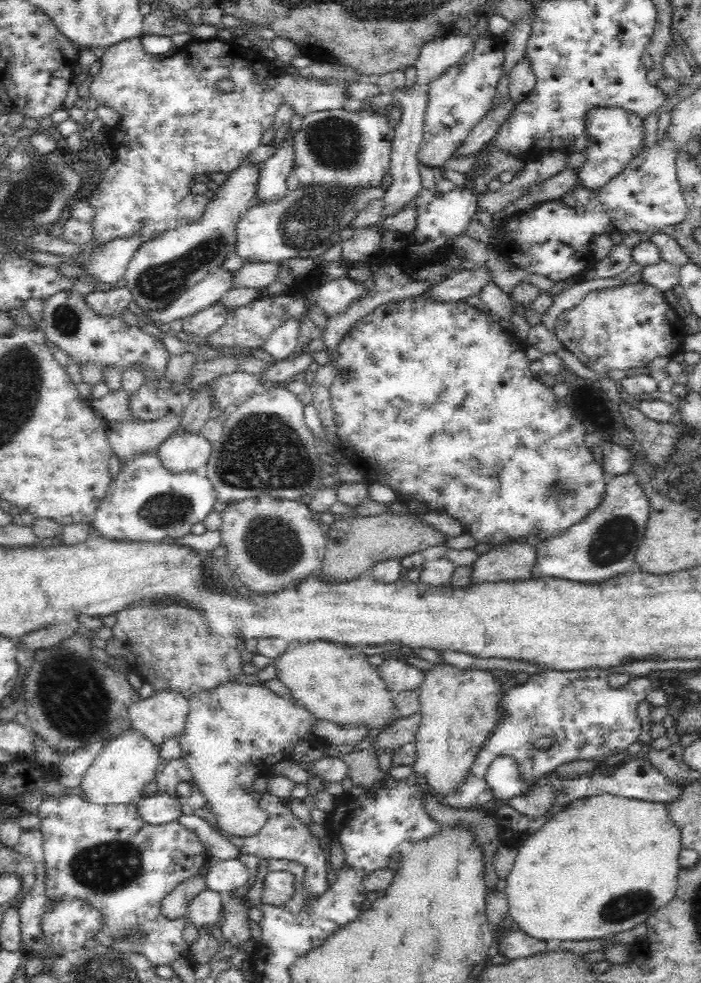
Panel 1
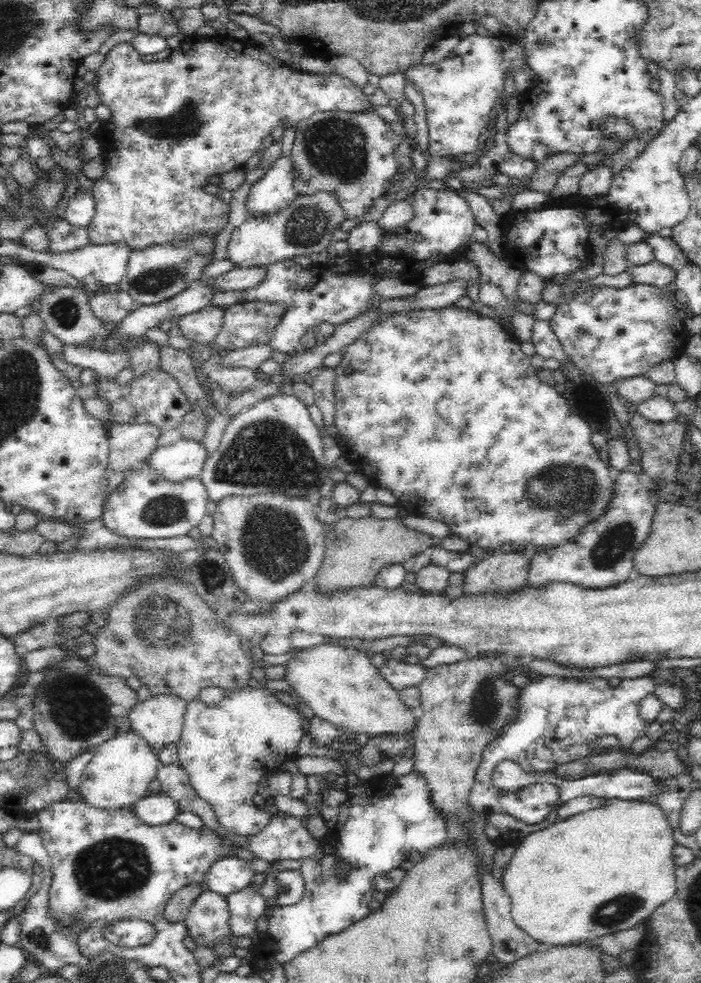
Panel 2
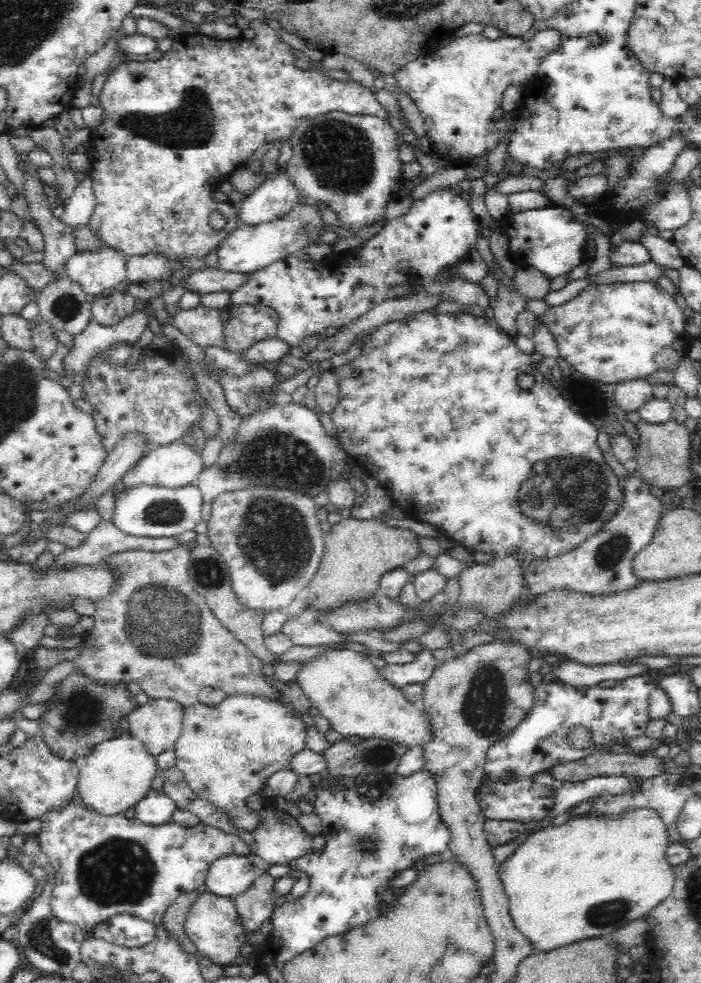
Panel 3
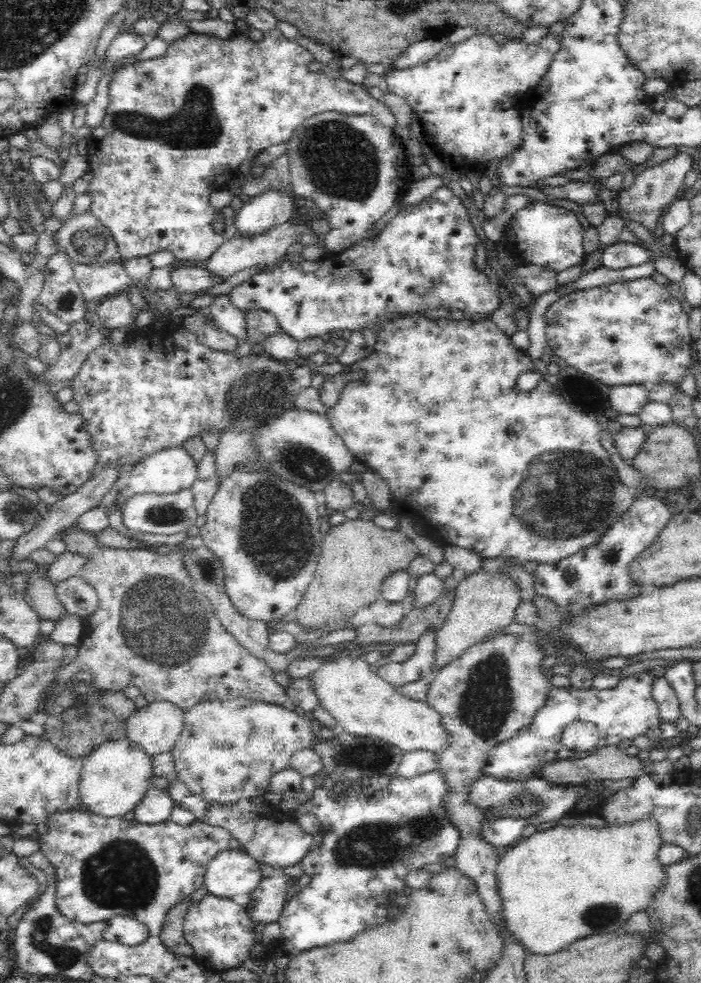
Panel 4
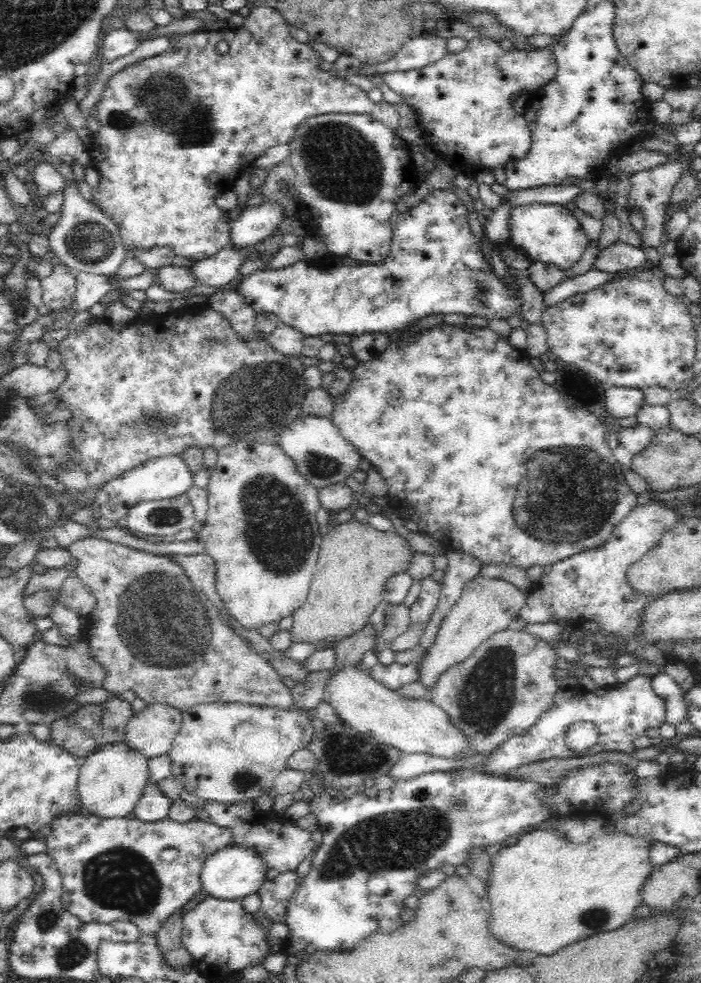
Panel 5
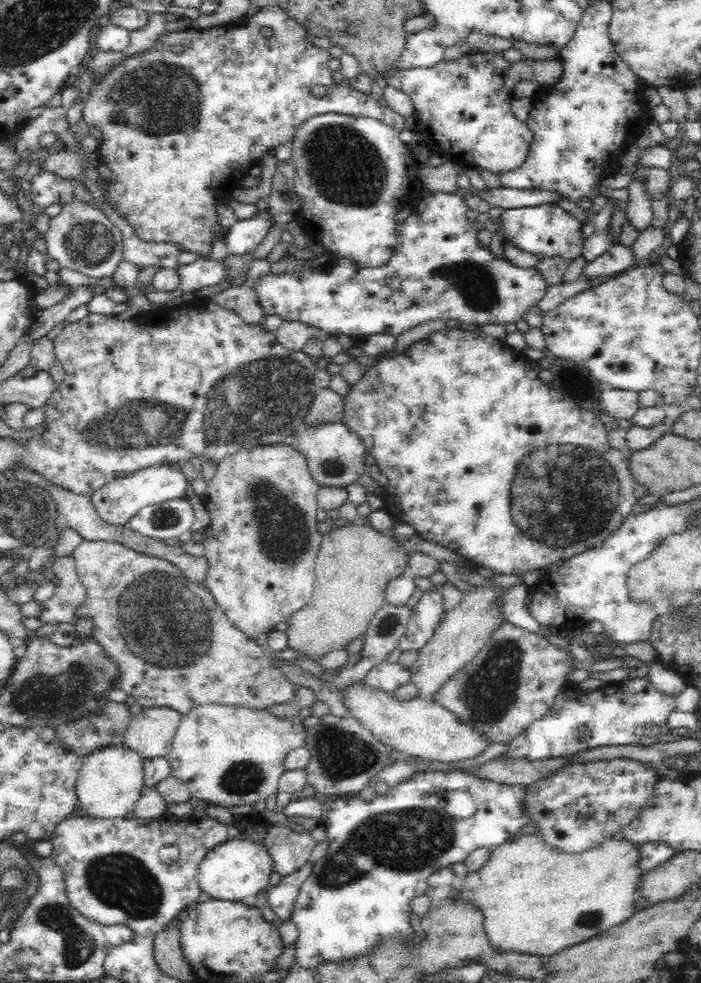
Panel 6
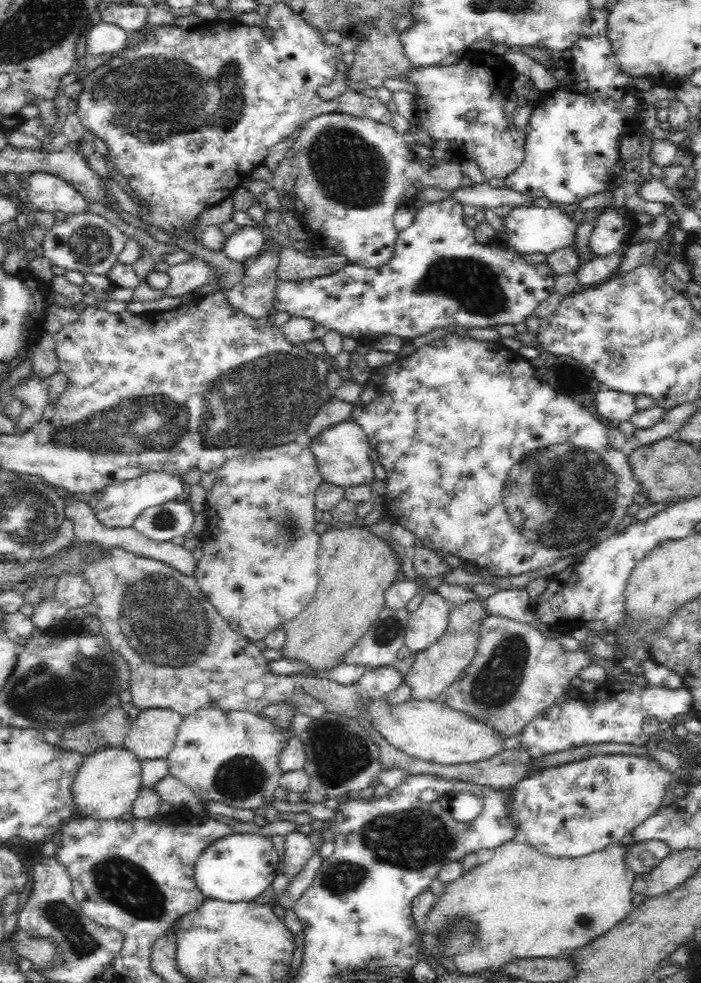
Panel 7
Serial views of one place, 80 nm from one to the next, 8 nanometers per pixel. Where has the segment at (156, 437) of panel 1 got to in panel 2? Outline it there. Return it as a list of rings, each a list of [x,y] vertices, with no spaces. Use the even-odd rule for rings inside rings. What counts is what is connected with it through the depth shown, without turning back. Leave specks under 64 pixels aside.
[[[119,424],[110,429],[109,438],[109,461],[106,464],[105,478],[108,480],[110,472],[125,473],[137,463],[146,462],[157,448],[156,441],[160,438],[158,427],[150,424]]]

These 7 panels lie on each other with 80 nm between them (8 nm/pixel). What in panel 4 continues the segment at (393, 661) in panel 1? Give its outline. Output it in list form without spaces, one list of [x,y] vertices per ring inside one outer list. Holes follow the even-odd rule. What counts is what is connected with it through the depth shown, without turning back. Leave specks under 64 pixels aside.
[[[427,637],[416,642],[416,650],[410,660],[403,663],[388,662],[374,669],[378,677],[385,679],[395,689],[402,685],[429,679],[433,675],[435,641]]]

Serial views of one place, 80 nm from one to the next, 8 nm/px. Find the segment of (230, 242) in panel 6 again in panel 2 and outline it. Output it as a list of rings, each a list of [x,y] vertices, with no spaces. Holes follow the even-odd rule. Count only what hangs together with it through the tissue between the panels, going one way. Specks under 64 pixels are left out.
[[[281,156],[266,172],[265,176],[251,186],[246,202],[250,215],[269,215],[284,210],[297,193],[293,183],[291,157]]]

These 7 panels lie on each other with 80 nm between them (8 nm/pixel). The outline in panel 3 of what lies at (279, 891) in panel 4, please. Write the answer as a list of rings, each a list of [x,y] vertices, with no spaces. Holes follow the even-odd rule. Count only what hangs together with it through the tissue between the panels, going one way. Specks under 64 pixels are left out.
[[[259,873],[252,887],[232,898],[243,930],[252,932],[260,929],[267,921],[271,922],[274,909],[277,907],[275,902],[278,897],[274,890],[277,880],[278,878],[268,873]]]

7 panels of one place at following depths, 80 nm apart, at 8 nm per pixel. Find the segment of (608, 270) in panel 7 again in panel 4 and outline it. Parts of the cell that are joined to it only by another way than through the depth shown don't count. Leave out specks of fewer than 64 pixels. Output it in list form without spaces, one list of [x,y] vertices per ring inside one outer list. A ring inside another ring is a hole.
[[[614,243],[603,250],[600,266],[608,270],[622,270],[640,266],[650,261],[650,257],[650,252],[636,244]]]

